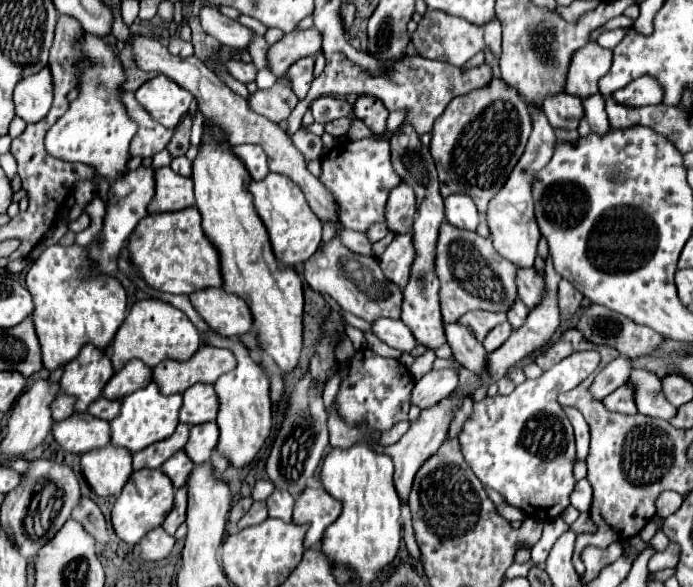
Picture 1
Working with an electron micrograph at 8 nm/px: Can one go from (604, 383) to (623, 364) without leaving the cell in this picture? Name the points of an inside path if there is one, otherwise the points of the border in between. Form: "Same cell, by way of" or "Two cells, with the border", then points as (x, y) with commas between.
Same cell, by way of (603, 382)

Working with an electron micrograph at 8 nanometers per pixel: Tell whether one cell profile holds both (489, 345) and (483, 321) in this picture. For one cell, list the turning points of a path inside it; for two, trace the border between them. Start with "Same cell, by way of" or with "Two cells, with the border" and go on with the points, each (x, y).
Two cells, with the border (483, 343), (486, 335), (494, 327), (497, 327), (500, 323), (505, 323), (507, 320)

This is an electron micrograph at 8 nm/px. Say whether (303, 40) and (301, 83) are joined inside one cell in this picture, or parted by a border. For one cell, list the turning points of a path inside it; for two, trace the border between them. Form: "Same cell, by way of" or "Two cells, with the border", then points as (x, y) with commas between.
Two cells, with the border (284, 77), (285, 74), (288, 72), (288, 69), (294, 63), (296, 63), (296, 61), (299, 61), (304, 57), (309, 57), (310, 55), (315, 56)

